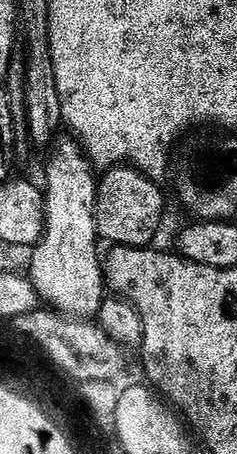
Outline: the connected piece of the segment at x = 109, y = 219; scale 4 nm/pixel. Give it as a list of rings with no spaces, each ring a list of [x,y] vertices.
[[[122,164],[107,170],[108,173],[99,178],[98,198],[96,200],[96,232],[101,238],[109,242],[109,246],[131,245],[133,247],[148,247],[153,244],[156,232],[160,229],[160,220],[164,217],[164,193],[161,186],[141,173],[139,169]]]

